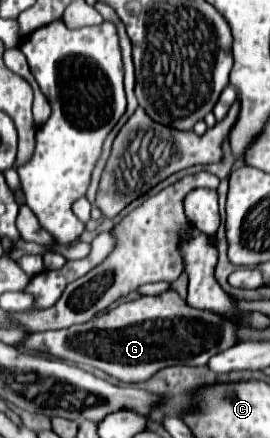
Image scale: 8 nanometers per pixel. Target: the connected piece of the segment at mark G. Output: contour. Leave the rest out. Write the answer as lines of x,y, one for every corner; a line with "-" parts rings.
168,289
160,295
146,295
130,303
120,303
82,325
30,333
18,345
78,365
92,365
124,383
142,383
170,365
206,365
212,355
232,347
234,343
236,325
232,321
210,311
194,309
180,299
176,291

